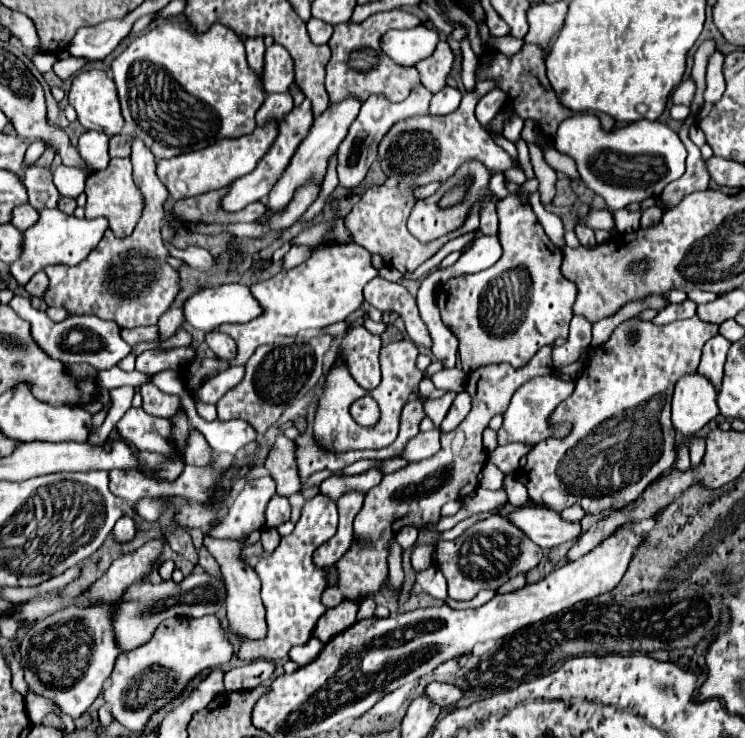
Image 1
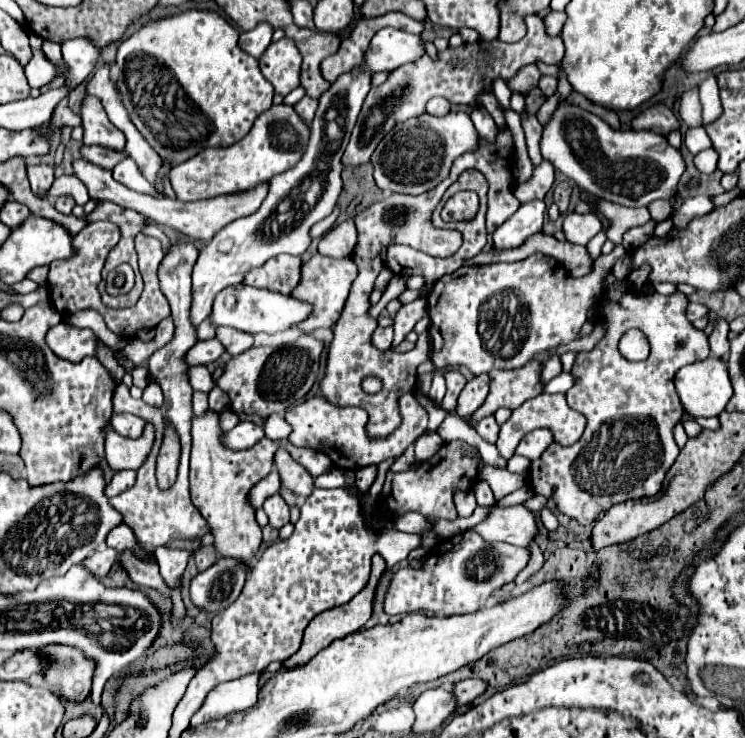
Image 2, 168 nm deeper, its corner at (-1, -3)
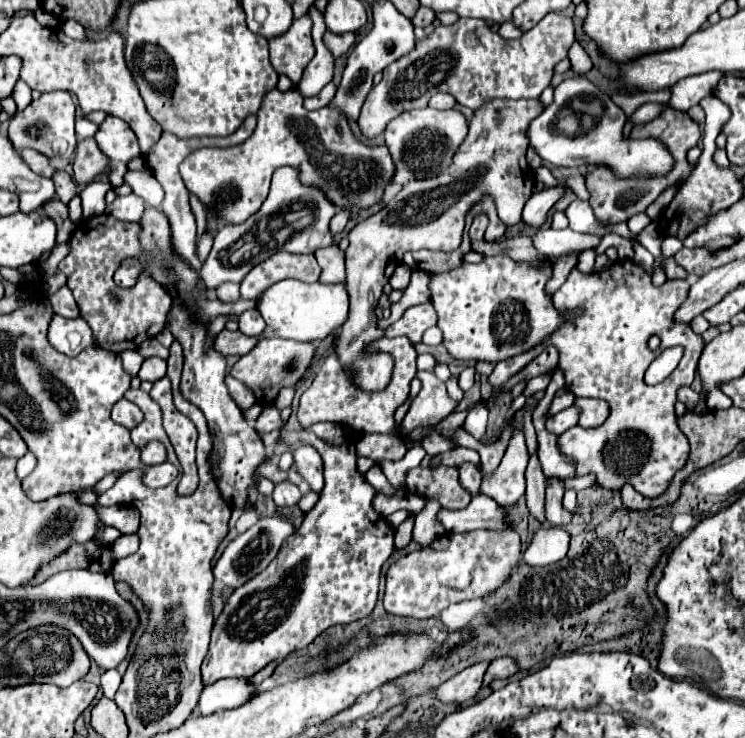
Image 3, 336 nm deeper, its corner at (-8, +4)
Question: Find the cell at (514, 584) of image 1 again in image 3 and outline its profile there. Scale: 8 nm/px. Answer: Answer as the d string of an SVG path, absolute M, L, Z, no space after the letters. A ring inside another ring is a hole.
M532 456L526 468L526 504L530 514L544 524L546 516L544 516L544 490L546 490L546 476L542 474L538 456Z

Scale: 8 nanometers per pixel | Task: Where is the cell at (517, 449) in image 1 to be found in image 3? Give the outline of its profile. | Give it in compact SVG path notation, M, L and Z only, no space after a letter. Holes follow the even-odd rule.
M566 408L566 410L554 414L554 416L550 416L550 418L546 420L546 430L552 432L552 434L556 434L556 436L560 436L560 434L564 434L568 428L576 426L576 420L578 420L576 408Z

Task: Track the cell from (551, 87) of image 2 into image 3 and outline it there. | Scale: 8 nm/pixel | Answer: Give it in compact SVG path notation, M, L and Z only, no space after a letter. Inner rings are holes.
M578 42L572 44L572 48L568 52L568 58L570 58L570 70L574 74L586 74L592 68L592 62L590 62L588 54L584 52L584 48Z

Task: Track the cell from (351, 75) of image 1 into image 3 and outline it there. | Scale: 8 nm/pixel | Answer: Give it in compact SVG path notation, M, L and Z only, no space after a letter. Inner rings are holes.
M420 6L418 12L416 12L416 16L412 18L412 24L414 24L414 26L420 26L420 28L426 28L426 26L430 26L434 20L436 20L436 14L434 14L430 8Z

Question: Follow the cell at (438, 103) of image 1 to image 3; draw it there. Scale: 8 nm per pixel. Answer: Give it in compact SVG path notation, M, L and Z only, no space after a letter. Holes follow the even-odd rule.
M436 94L430 98L430 106L436 110L450 110L450 108L454 108L454 104L456 104L456 100L450 94Z

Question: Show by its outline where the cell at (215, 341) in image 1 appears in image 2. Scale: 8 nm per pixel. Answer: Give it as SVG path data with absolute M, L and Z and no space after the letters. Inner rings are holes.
M219 327L217 329L217 339L225 345L225 349L233 357L253 347L253 335L249 335L245 331L237 331L233 327Z

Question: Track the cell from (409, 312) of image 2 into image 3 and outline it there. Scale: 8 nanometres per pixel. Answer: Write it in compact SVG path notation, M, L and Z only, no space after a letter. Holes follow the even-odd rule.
M398 336L392 340L390 338L378 340L370 344L366 350L368 353L390 352L394 356L392 384L388 384L384 392L374 392L374 394L352 388L348 372L340 366L340 362L336 360L336 354L332 352L324 360L310 388L300 396L296 416L302 428L310 428L312 424L318 424L318 422L334 422L334 424L340 424L344 430L348 430L356 438L362 438L368 434L394 434L394 412L398 410L398 406L402 406L408 400L410 380L415 378L417 373L416 350L414 350L414 344L406 336Z

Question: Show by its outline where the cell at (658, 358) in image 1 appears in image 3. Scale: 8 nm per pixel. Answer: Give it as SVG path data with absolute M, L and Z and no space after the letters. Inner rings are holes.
M620 260L612 264L608 270L590 272L590 274L584 274L578 268L572 268L568 274L568 280L554 292L552 302L560 310L572 310L576 306L584 306L582 316L578 316L570 324L560 326L552 334L552 344L560 352L560 368L564 370L566 388L574 396L602 398L610 406L610 416L606 418L602 426L588 428L588 430L574 426L568 432L558 436L558 450L562 456L574 460L576 478L594 474L596 486L600 488L620 490L624 484L632 484L644 496L656 498L668 490L676 472L684 468L690 454L690 446L688 446L688 438L678 428L674 406L678 400L678 390L692 384L696 374L696 360L700 358L700 352L704 350L702 336L694 334L690 324L680 324L674 318L676 310L688 298L688 290L690 290L690 284L686 280L666 280L662 286L654 286L650 276L642 268L638 268L630 260ZM652 334L660 336L662 340L662 344L654 352L648 350L646 346ZM670 346L684 346L684 356L678 368L664 382L656 386L648 386L644 382L646 368Z

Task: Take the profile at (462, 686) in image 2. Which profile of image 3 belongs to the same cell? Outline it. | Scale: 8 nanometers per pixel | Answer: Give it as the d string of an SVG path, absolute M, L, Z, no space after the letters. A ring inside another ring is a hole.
M496 658L496 660L492 660L492 664L490 664L488 670L486 670L482 686L488 688L492 680L510 678L510 676L514 676L516 672L518 672L518 668L516 668L516 662L514 662L512 658Z

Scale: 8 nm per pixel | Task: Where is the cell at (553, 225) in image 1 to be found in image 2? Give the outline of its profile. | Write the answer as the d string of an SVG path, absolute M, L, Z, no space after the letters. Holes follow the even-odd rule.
M477 107L477 109L471 111L471 119L473 119L473 123L475 123L477 133L479 133L481 137L485 137L487 141L493 143L495 137L497 137L497 125L495 125L493 117L491 117L483 107Z

